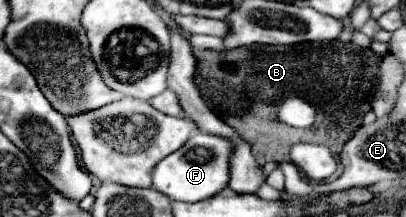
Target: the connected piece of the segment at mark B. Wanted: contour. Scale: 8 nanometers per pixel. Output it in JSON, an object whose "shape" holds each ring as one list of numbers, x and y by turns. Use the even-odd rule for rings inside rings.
{"shape":[[310,42,310,44,294,44,294,46,242,46,228,52,214,52,214,50,194,50,194,56,198,60,198,68,194,74,196,86,200,86,200,92,210,106,224,122,250,142,252,154,260,166,266,162,288,162,288,152,298,142,314,142,324,144,332,150,334,156,340,154,342,146,352,138,354,130,362,124,364,112,370,108,370,94,374,94,374,70,378,70,378,62,382,56,374,54,368,48,358,48,350,42],[278,94,286,96,298,96,306,98,316,108,316,124,308,130,294,130,284,124,280,124,274,114,256,112,254,118,250,118,250,106,254,104,270,104,276,106]]}

